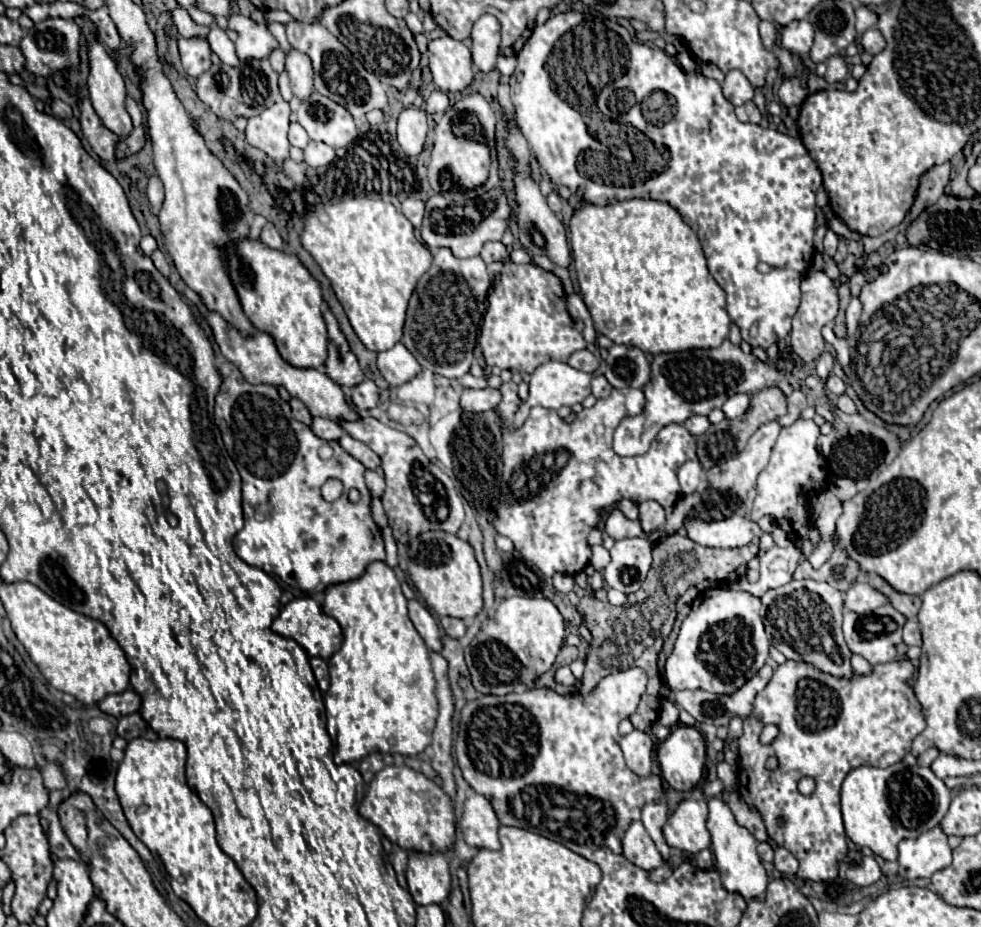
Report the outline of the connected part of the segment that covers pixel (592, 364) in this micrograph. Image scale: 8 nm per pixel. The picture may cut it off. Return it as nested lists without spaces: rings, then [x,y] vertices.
[[[581,349],[581,351],[575,351],[569,361],[567,361],[571,367],[579,369],[579,371],[585,371],[585,373],[595,373],[599,369],[599,359],[589,351],[589,349]]]

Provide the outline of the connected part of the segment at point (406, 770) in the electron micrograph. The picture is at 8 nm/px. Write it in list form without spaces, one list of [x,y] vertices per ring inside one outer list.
[[[389,765],[377,771],[359,813],[407,851],[449,851],[455,843],[455,813],[449,797],[439,785],[407,765]]]

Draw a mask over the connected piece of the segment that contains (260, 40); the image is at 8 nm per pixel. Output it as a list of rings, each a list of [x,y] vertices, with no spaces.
[[[241,13],[229,17],[229,35],[239,59],[267,59],[279,47],[277,39],[263,23],[257,23]]]

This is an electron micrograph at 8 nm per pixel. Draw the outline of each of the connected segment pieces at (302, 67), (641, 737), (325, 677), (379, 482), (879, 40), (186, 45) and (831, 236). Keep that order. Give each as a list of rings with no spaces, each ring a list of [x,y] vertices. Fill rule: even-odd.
[[[291,49],[285,61],[285,69],[291,79],[293,95],[297,99],[307,99],[313,93],[313,67],[309,63],[309,57]]]
[[[633,731],[621,739],[621,749],[627,761],[627,767],[639,777],[649,777],[653,763],[653,741],[643,731]]]
[[[313,657],[311,659],[311,667],[313,667],[313,673],[315,673],[315,679],[319,683],[319,689],[321,693],[325,693],[329,689],[329,671],[327,671],[327,663],[323,659],[317,659]]]
[[[367,469],[365,483],[367,483],[367,487],[369,487],[371,495],[377,495],[377,497],[381,497],[381,495],[383,495],[383,491],[385,491],[385,479],[383,479],[381,475],[377,475],[375,471]]]
[[[869,29],[869,31],[863,35],[861,45],[863,45],[863,49],[865,49],[867,53],[877,55],[877,53],[881,53],[881,51],[885,49],[887,43],[885,43],[885,37],[881,35],[879,29]]]
[[[179,37],[179,53],[181,53],[181,65],[187,75],[199,77],[211,67],[211,47],[207,43],[207,37]]]
[[[828,228],[823,242],[824,252],[830,257],[833,257],[836,254],[838,243],[838,236],[830,228]]]

